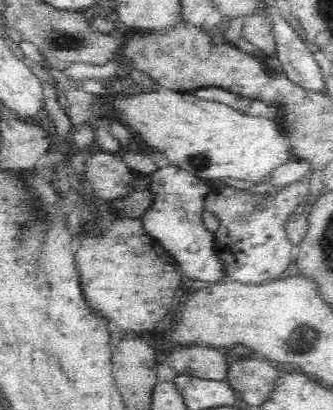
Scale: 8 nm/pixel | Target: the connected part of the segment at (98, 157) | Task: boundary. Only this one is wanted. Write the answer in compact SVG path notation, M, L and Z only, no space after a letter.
M106 151L89 153L85 161L85 176L92 185L94 195L108 205L112 200L130 193L133 172L120 156Z

